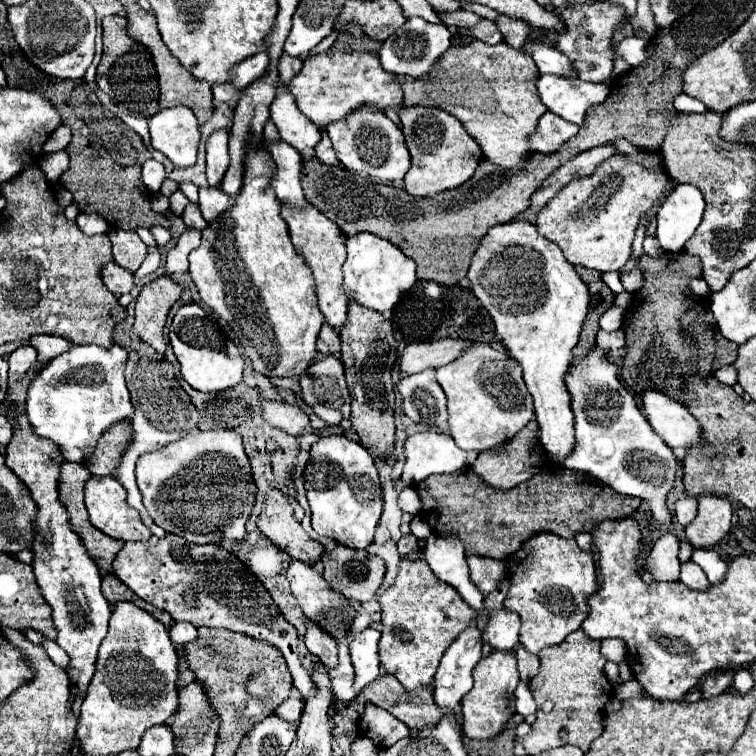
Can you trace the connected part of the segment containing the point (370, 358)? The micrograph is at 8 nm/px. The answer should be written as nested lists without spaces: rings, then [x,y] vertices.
[[[349,303],[349,319],[341,329],[341,361],[351,393],[351,423],[361,437],[361,445],[377,457],[387,457],[395,445],[393,423],[393,383],[391,371],[397,361],[397,341],[391,323],[377,311]]]

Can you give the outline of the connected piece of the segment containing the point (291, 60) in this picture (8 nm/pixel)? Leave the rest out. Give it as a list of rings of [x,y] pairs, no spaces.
[[[283,53],[281,61],[279,61],[279,73],[281,73],[281,81],[285,85],[289,85],[291,77],[295,77],[299,73],[299,69],[303,67],[303,61],[297,57],[289,57],[287,53]]]

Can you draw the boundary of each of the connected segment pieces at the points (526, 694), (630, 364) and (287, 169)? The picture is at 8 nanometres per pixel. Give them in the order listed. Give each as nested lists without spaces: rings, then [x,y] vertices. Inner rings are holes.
[[[521,681],[517,685],[515,697],[517,697],[517,713],[521,713],[523,717],[535,713],[535,701],[533,701],[533,695],[531,695],[531,691],[529,691],[529,687],[527,687],[525,681]]]
[[[685,251],[667,253],[663,259],[651,259],[643,255],[639,263],[631,259],[623,271],[631,271],[633,267],[643,271],[645,285],[633,295],[633,305],[629,309],[631,315],[625,315],[623,329],[629,349],[623,357],[621,375],[637,395],[643,395],[643,389],[659,389],[659,393],[667,393],[667,397],[685,405],[687,377],[713,377],[719,365],[735,361],[739,345],[727,341],[719,333],[713,313],[707,307],[707,299],[691,293],[689,281],[701,279],[703,273],[699,257],[693,257]],[[693,307],[697,309],[697,317],[687,327],[685,335],[679,323]]]
[[[283,140],[279,143],[269,143],[269,151],[277,167],[273,179],[277,199],[291,205],[293,209],[307,207],[309,203],[301,193],[301,183],[299,183],[299,171],[302,165],[300,153]]]

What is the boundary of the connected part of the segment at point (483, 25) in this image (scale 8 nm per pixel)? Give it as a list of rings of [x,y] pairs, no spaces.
[[[481,19],[479,25],[473,25],[473,27],[469,27],[467,31],[469,31],[471,37],[481,39],[481,41],[487,41],[489,45],[501,43],[501,41],[503,41],[503,35],[499,33],[497,25],[495,25],[493,21],[489,21],[489,19]]]

